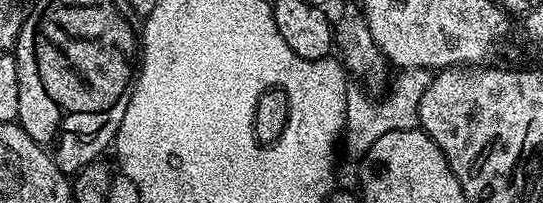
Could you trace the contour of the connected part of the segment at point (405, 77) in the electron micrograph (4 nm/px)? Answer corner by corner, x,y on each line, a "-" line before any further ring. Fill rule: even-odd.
427,69
398,71
385,96
377,102
365,94
357,84
348,85
346,92
346,124
344,126
343,148
348,154
361,160
369,148
388,132
409,131
419,126
421,96
431,83
433,74

